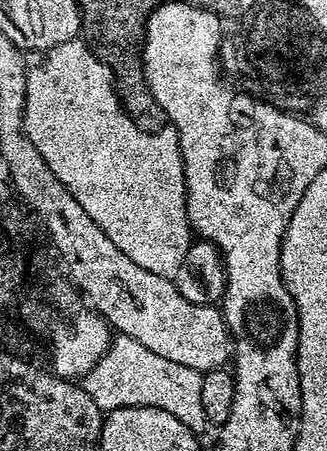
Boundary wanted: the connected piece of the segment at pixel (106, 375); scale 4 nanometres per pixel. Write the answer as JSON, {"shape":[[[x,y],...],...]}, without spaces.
{"shape":[[[116,334],[101,361],[83,376],[81,386],[104,413],[122,407],[165,409],[165,413],[173,413],[181,425],[203,433],[209,424],[201,405],[202,380],[202,371],[189,369],[189,365],[177,365],[177,361],[168,361],[166,357],[157,357],[157,353],[153,353],[153,349],[145,349],[141,341]]]}

